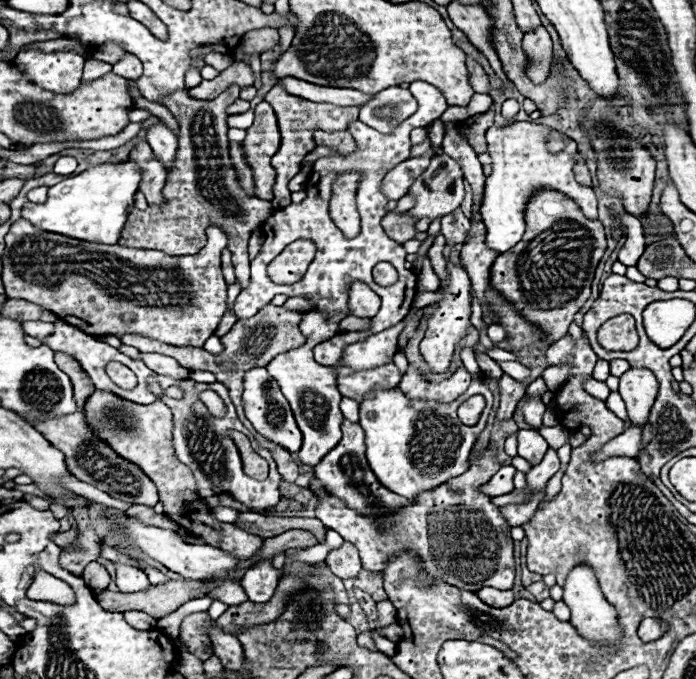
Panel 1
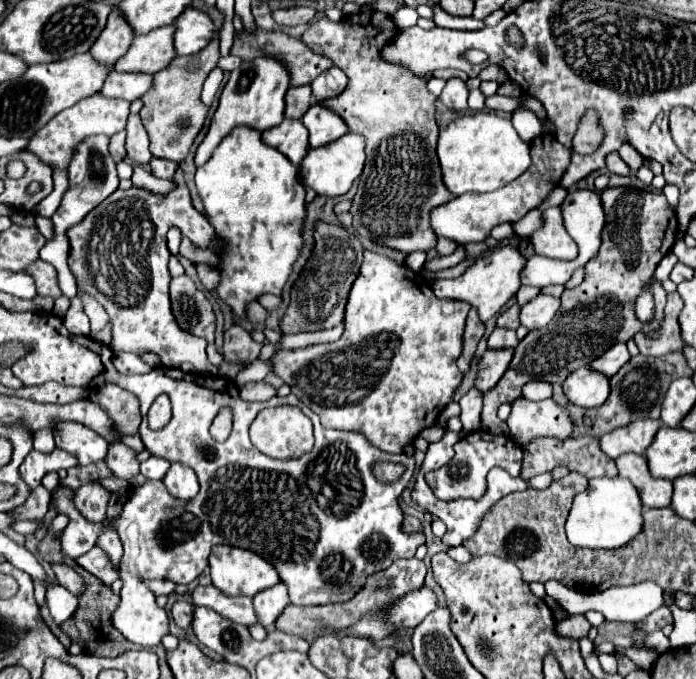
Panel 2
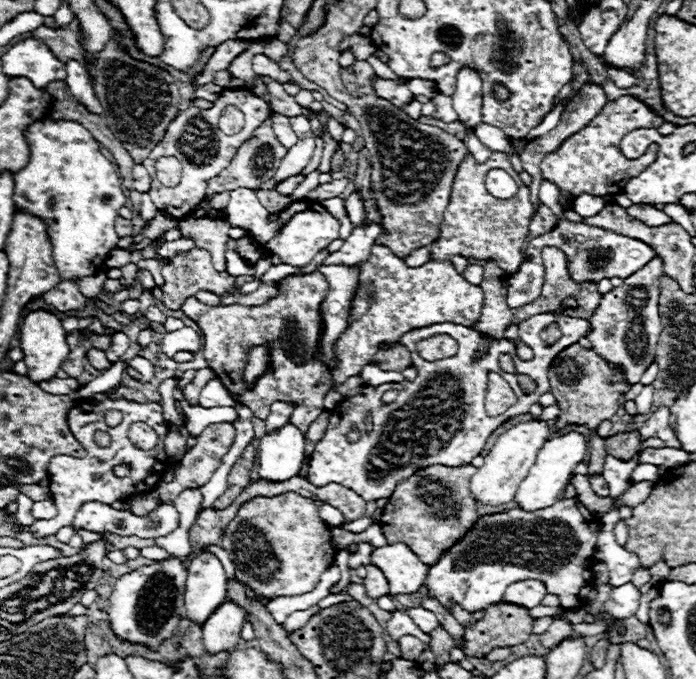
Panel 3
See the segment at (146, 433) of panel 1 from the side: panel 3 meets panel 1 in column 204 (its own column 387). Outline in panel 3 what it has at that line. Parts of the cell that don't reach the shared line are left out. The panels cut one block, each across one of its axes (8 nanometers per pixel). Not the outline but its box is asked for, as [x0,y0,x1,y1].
[380,464,478,564]

